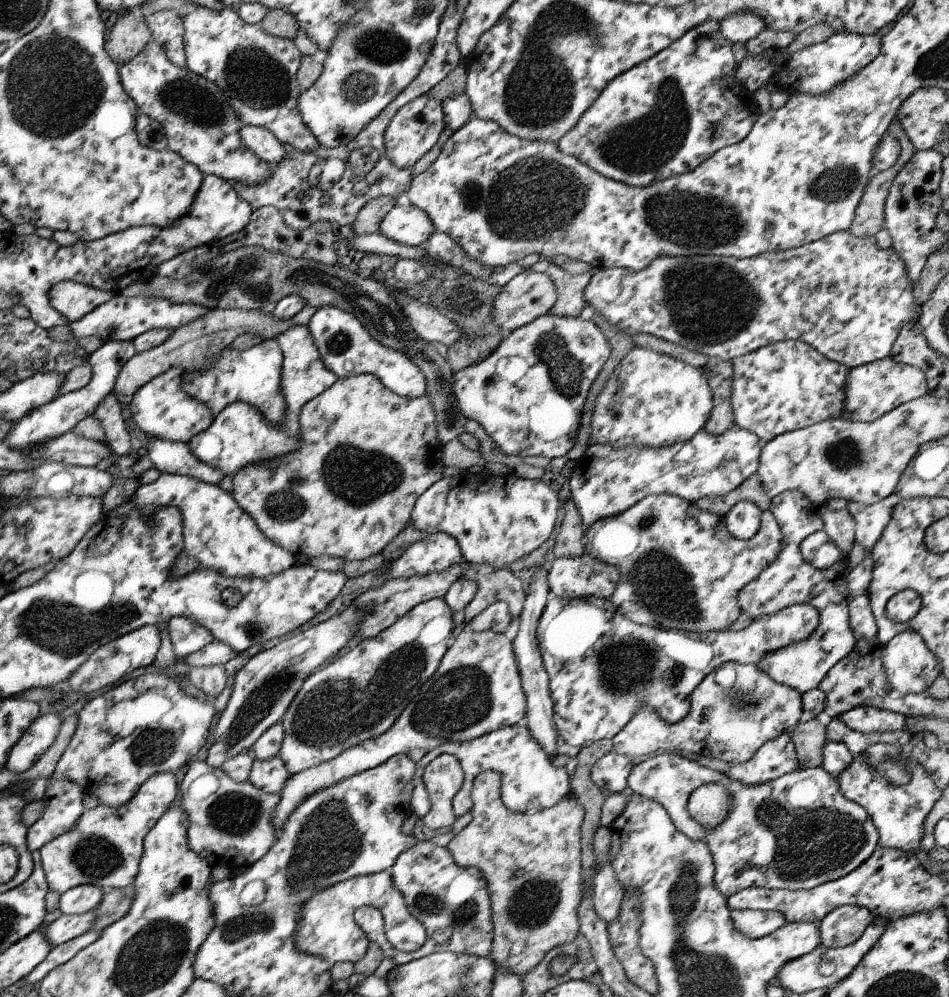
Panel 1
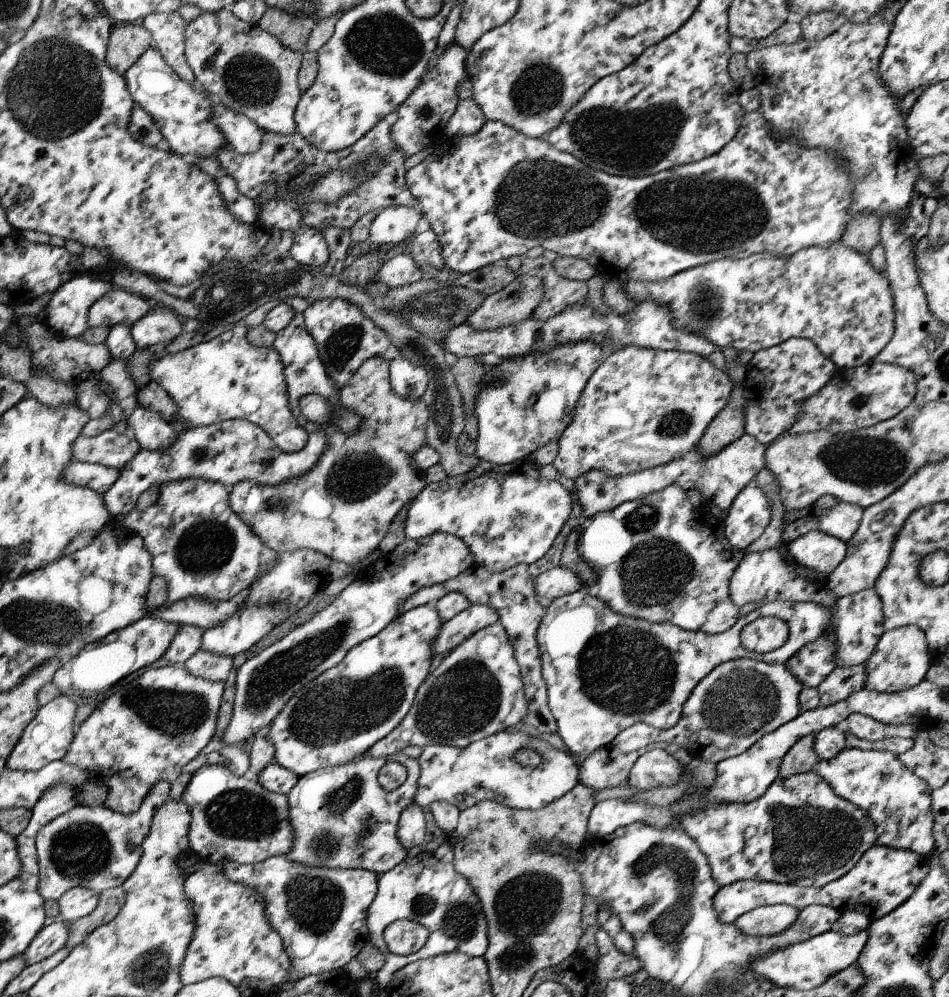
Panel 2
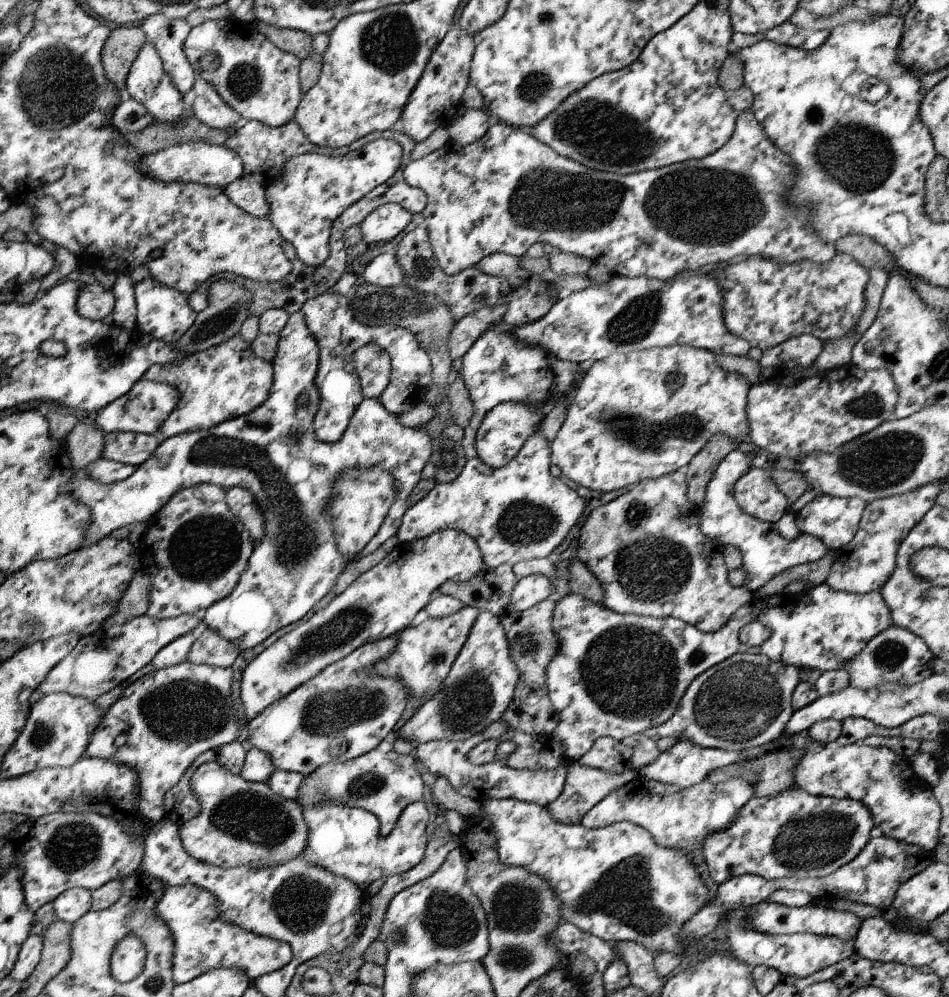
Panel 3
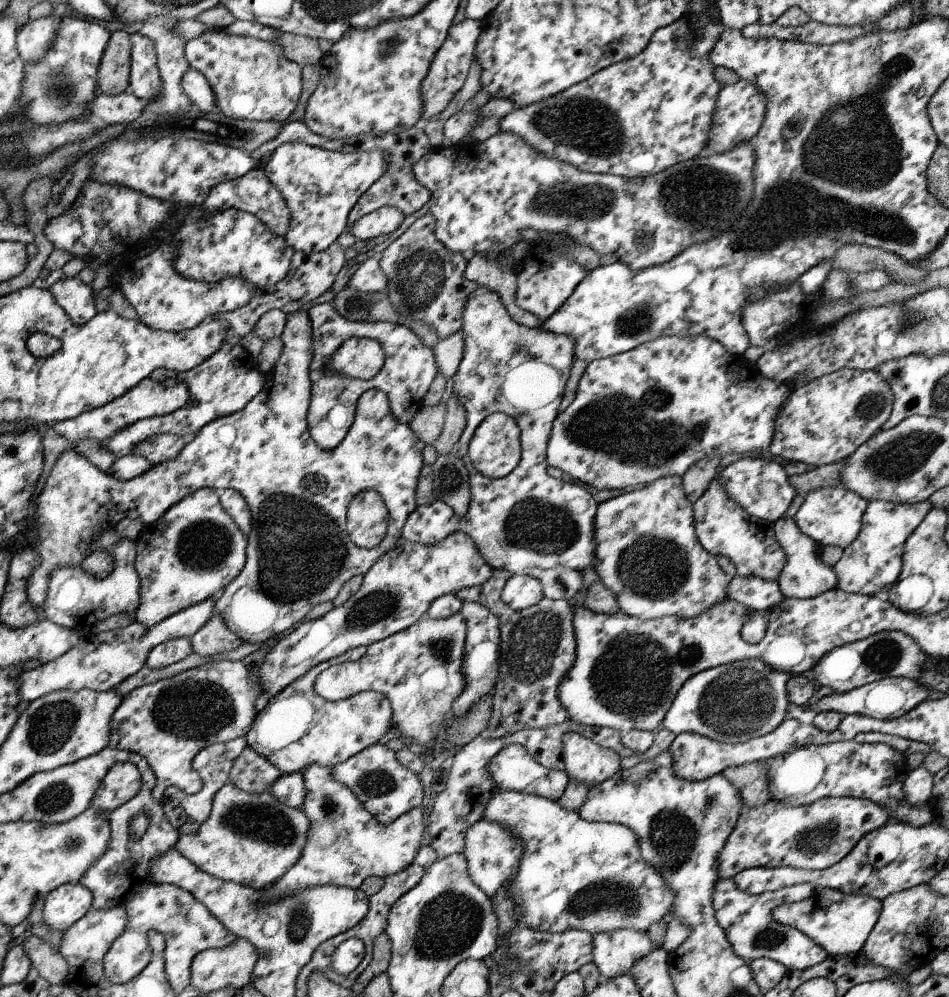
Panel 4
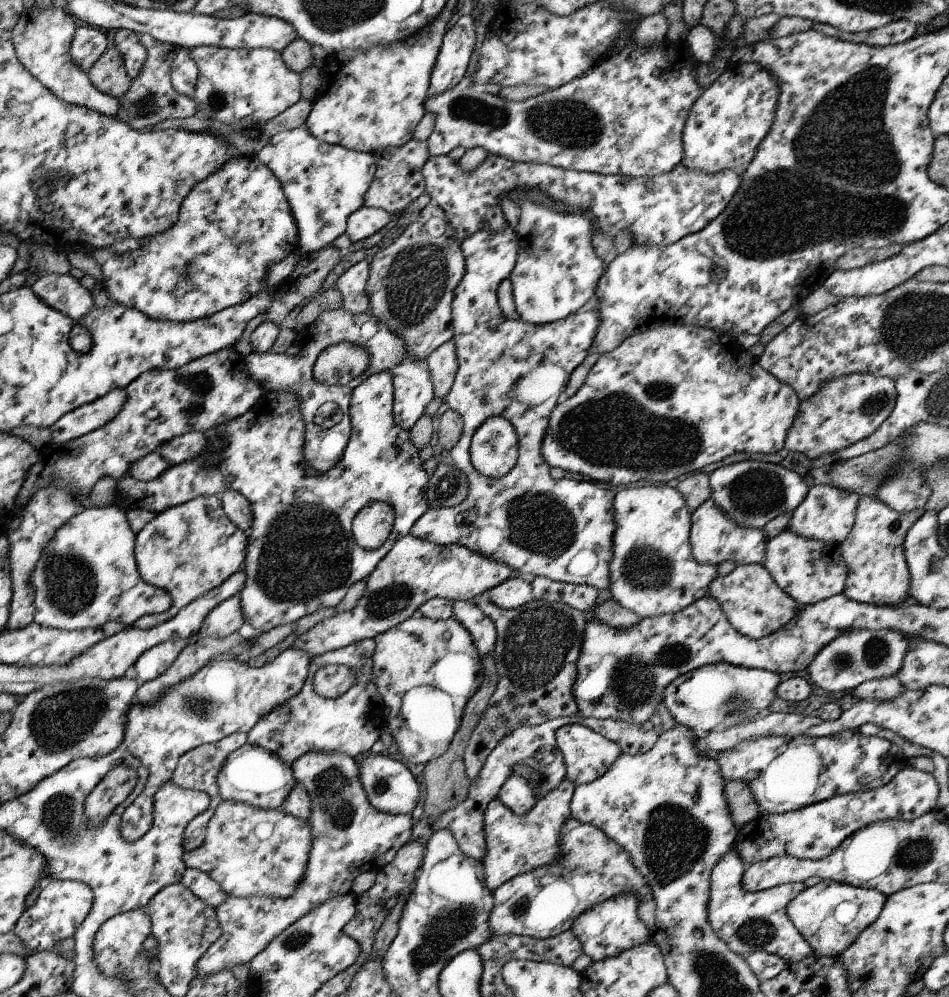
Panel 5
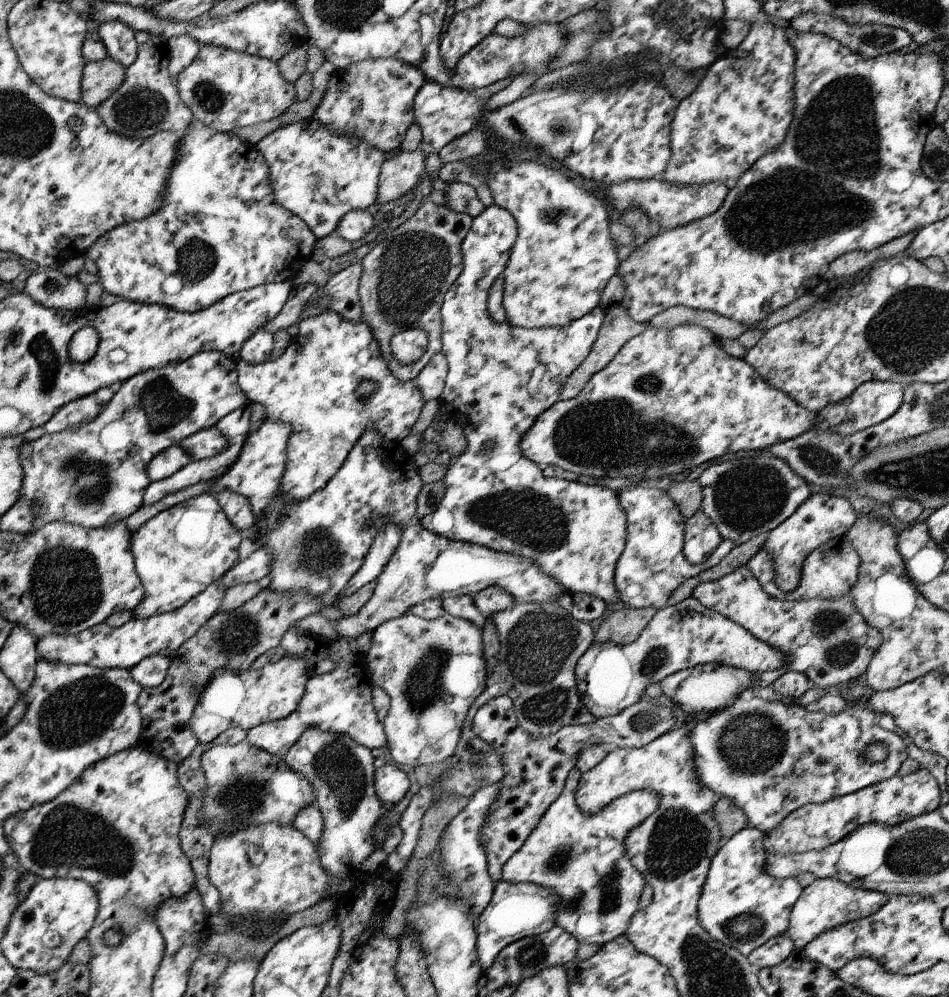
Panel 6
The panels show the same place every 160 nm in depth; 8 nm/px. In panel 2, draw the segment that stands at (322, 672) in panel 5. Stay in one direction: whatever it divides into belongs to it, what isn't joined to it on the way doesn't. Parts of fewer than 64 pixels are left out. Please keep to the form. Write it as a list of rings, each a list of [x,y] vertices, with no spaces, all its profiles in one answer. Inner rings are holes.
[[[470,605],[443,624],[435,639],[436,654],[450,654],[464,640],[470,639],[475,632],[498,623],[499,613],[490,605]]]

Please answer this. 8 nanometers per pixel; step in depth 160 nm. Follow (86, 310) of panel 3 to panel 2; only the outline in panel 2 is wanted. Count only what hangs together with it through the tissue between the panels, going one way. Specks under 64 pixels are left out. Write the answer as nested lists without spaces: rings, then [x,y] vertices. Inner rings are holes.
[[[124,289],[110,290],[94,304],[87,316],[88,328],[138,323],[152,308],[151,301]]]

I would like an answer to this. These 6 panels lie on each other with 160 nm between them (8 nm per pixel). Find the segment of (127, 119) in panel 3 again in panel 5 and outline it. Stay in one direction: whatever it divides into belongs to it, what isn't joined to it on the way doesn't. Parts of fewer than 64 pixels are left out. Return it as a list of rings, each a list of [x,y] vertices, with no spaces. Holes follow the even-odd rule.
[[[33,6],[26,7],[26,12],[21,16],[12,36],[15,51],[23,65],[57,97],[109,117],[118,117],[121,110],[120,100],[108,93],[100,92],[91,83],[87,73],[72,60],[70,50],[76,23],[77,20],[66,14],[65,10],[60,10],[60,7],[52,7],[40,12]]]

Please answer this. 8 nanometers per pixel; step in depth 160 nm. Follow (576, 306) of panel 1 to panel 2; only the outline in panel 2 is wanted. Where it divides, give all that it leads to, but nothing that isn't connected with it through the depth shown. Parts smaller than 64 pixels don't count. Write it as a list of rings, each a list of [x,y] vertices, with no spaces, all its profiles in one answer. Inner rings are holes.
[[[527,255],[513,257],[506,266],[518,275],[539,276],[543,280],[545,292],[542,302],[533,312],[535,319],[549,321],[573,305],[584,305],[589,293],[587,281],[570,280],[561,277],[550,260],[543,255],[535,259]]]

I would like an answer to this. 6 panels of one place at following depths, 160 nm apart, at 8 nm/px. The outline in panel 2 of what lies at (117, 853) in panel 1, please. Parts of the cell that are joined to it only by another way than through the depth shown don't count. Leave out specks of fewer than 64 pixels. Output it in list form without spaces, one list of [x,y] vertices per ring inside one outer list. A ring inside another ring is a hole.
[[[163,780],[155,784],[148,791],[147,798],[143,800],[138,811],[124,814],[113,811],[105,804],[97,807],[76,805],[66,815],[59,816],[37,835],[39,867],[41,868],[41,880],[39,884],[40,894],[45,900],[58,900],[67,891],[74,887],[86,887],[94,892],[101,893],[111,888],[122,886],[131,878],[143,858],[143,843],[150,834],[151,823],[160,807],[170,798],[171,782]]]

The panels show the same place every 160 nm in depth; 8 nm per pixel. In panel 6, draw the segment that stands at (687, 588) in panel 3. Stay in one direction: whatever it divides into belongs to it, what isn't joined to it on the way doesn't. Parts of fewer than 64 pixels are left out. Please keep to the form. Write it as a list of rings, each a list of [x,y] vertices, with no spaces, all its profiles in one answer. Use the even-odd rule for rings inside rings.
[[[637,486],[620,491],[618,497],[620,508],[627,515],[626,550],[615,568],[620,604],[628,604],[633,609],[663,609],[682,584],[716,566],[737,545],[733,540],[724,539],[702,564],[693,565],[685,553],[686,518],[665,489]]]

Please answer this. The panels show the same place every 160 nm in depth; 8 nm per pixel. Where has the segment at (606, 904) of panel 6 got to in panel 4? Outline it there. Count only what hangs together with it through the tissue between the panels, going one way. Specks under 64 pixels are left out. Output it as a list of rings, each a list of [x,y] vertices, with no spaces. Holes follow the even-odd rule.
[[[480,819],[472,824],[465,834],[463,855],[467,857],[467,869],[471,879],[492,898],[495,892],[516,874],[525,848],[523,841],[516,839],[515,835],[503,825]],[[632,929],[593,936],[593,962],[603,980],[630,974],[631,968],[653,950],[651,938]]]

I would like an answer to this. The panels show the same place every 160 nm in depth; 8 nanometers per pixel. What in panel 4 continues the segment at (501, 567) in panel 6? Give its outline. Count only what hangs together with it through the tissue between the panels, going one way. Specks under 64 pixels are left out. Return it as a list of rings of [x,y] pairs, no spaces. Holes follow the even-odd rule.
[[[456,531],[448,535],[442,542],[433,545],[418,544],[400,539],[396,546],[383,554],[363,575],[360,588],[340,606],[333,607],[325,615],[300,624],[293,633],[282,638],[266,654],[259,668],[259,684],[261,685],[261,704],[267,703],[286,687],[310,672],[311,668],[330,659],[343,655],[356,647],[367,647],[369,644],[395,635],[414,624],[426,615],[431,603],[439,596],[454,593],[463,588],[478,586],[494,575],[494,569],[484,560],[473,538],[465,532]]]

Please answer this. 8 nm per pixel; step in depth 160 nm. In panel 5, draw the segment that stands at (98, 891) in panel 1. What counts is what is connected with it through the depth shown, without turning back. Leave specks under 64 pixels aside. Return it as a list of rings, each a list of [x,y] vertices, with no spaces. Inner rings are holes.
[[[52,879],[48,886],[42,888],[36,902],[24,911],[14,931],[31,950],[30,953],[48,951],[48,948],[52,948],[58,940],[75,935],[94,906],[94,902],[94,890],[86,883],[69,879]]]

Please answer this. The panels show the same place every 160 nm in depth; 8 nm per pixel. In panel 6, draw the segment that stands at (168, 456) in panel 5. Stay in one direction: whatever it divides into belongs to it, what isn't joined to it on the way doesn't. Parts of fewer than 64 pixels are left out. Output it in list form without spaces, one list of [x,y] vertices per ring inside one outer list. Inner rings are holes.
[[[214,426],[187,436],[178,446],[191,457],[192,461],[213,457],[225,447],[225,439]]]

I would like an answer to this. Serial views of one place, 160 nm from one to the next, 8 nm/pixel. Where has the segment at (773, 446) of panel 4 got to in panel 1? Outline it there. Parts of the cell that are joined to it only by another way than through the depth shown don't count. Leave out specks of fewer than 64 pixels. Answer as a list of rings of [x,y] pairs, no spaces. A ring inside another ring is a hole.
[[[888,356],[849,370],[845,381],[845,412],[841,418],[849,421],[873,421],[897,406],[928,394],[925,372],[920,368],[896,362]]]

